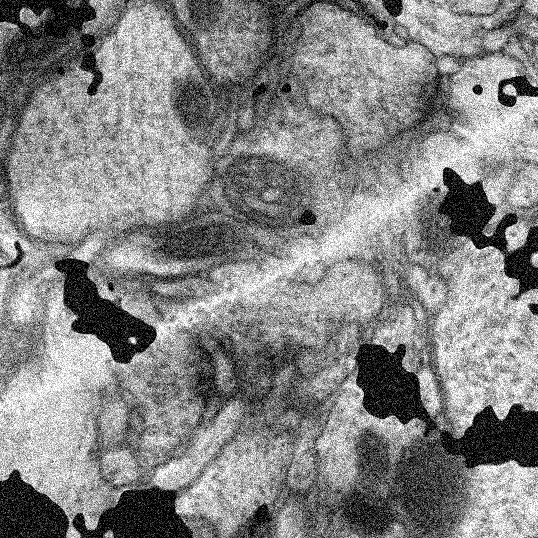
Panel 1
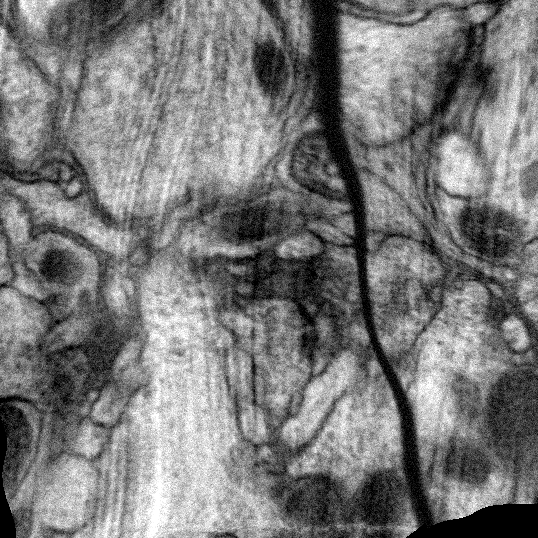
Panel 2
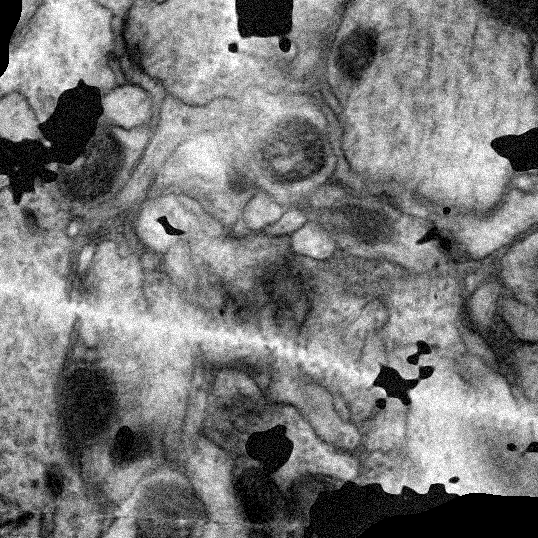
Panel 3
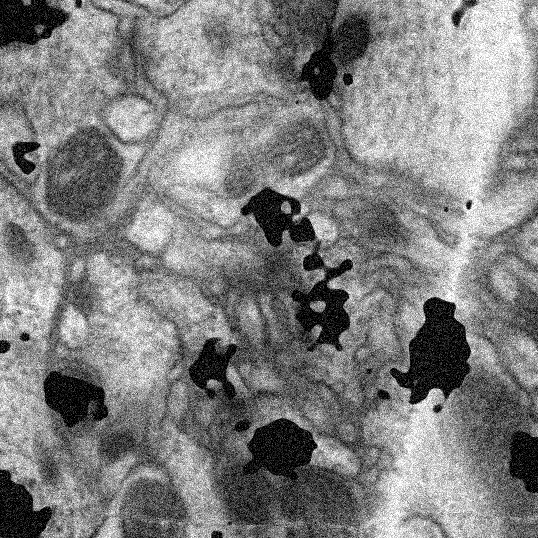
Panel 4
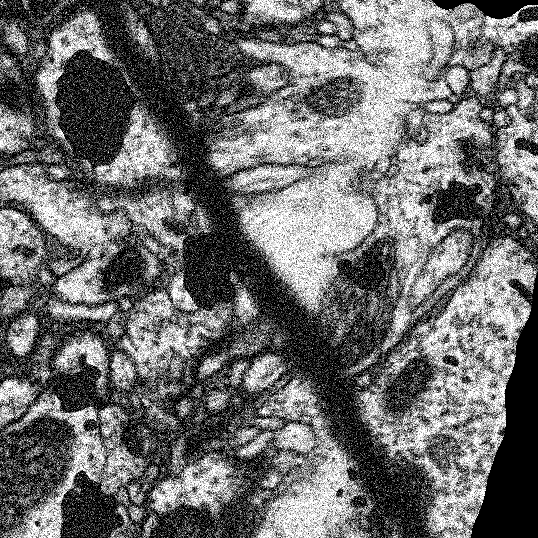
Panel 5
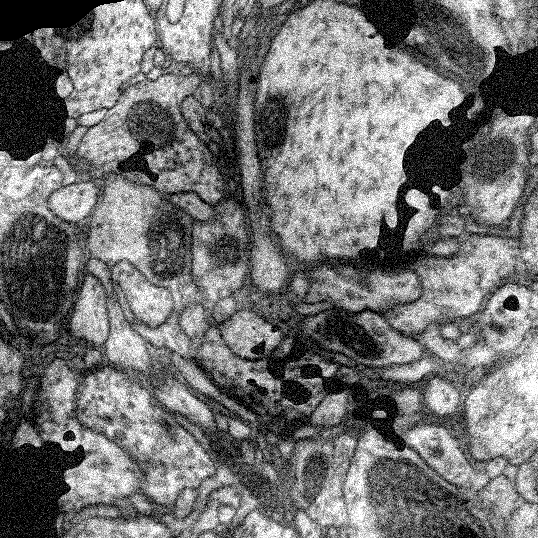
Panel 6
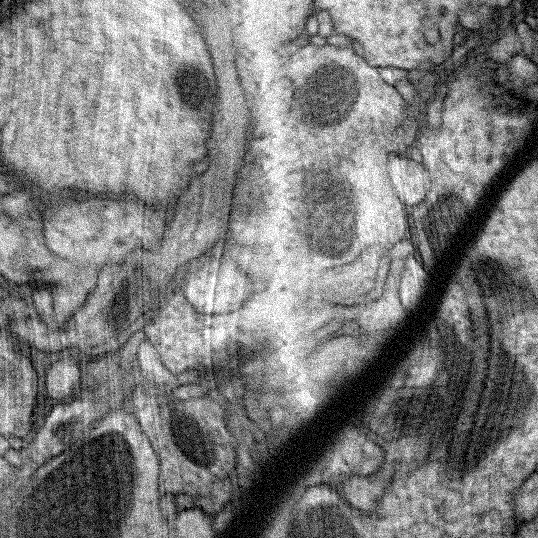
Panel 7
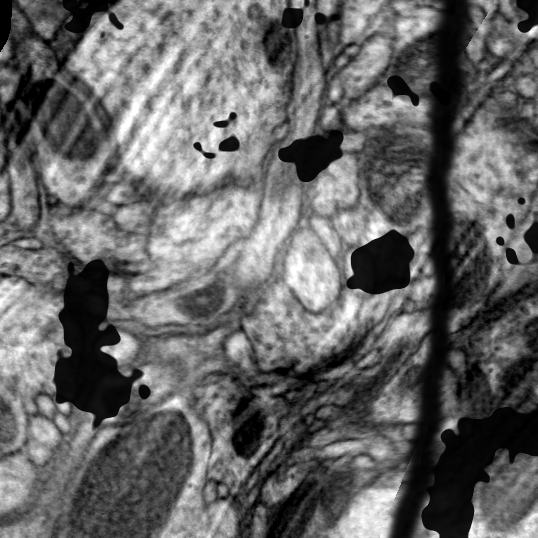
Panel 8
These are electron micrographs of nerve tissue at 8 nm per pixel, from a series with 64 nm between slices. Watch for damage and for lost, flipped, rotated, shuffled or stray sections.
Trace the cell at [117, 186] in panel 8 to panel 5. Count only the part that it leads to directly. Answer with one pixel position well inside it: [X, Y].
[51, 156]

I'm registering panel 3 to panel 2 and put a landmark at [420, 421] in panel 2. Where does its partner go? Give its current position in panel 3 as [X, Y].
[180, 416]

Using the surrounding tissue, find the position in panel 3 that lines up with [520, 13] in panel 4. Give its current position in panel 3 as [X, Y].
[530, 49]

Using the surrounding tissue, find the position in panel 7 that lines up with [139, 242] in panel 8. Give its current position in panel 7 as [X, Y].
[39, 240]

